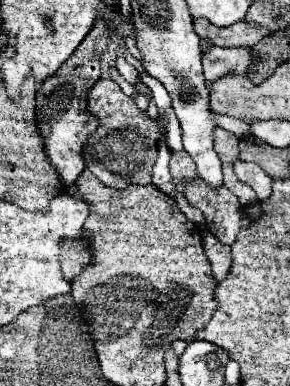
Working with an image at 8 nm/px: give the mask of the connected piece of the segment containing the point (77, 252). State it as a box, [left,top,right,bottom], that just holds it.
[59,233,91,281]

